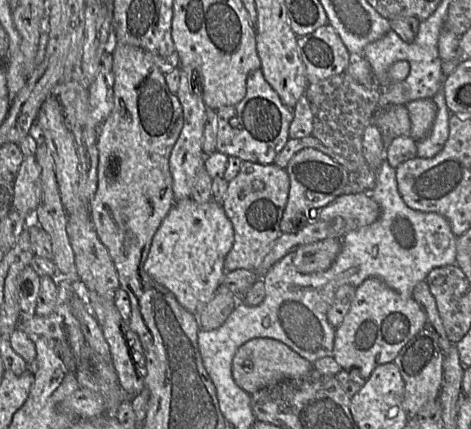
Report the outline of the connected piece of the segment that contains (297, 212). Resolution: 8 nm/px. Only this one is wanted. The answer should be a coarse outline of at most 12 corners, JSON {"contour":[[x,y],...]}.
{"contour":[[313,148],[285,168],[280,232],[350,190],[350,173]]}

